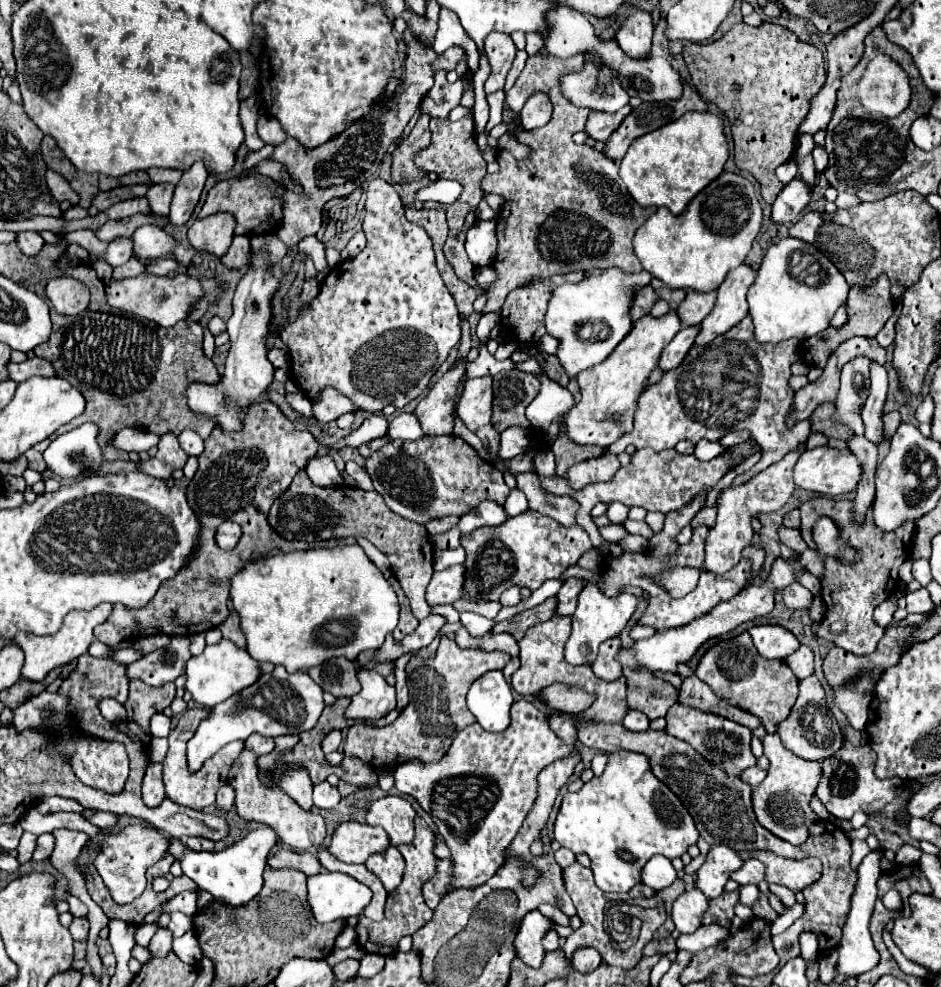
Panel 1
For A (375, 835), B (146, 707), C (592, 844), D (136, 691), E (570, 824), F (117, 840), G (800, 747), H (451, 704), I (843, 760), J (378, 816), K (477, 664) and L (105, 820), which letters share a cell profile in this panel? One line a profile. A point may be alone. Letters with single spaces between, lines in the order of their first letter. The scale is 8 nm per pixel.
A
B D
C E
F
G
H K
I
J
L

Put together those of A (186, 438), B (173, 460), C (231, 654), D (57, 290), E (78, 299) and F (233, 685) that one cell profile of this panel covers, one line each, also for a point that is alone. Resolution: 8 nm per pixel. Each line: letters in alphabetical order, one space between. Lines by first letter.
A
B
C F
D E

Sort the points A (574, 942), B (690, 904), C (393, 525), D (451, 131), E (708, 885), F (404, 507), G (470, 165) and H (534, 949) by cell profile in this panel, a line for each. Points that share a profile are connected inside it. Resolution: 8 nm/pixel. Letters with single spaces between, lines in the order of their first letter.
A
B
C
D G
E
F
H

